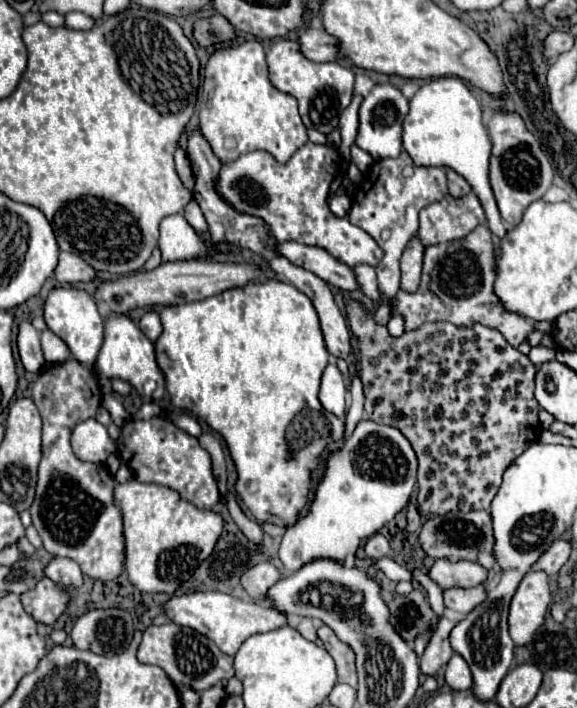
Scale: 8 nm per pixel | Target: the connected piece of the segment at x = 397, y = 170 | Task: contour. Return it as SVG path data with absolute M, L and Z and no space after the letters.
M402 151L396 159L376 161L360 179L352 195L352 209L348 219L352 225L364 229L382 247L384 259L376 267L378 287L382 297L390 299L400 289L400 255L408 241L418 231L418 213L426 205L440 201L448 193L446 173L442 167L418 167L412 157Z

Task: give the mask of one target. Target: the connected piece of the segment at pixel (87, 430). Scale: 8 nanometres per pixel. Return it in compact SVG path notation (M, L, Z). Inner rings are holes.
M86 419L72 431L72 449L78 459L102 465L108 455L116 453L116 443L110 439L102 423L96 419Z

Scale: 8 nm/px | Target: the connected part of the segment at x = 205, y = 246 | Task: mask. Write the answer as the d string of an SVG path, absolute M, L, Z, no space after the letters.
M180 213L162 219L158 247L162 261L190 261L228 251L228 243L204 241L204 237L196 233Z

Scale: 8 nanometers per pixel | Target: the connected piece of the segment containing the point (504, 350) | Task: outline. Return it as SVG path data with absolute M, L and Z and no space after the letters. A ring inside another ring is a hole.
M346 301L346 319L348 319L348 329L358 341L358 367L360 367L360 379L364 385L364 411L370 421L390 425L402 431L402 435L410 441L412 449L416 451L418 457L418 505L424 513L450 513L450 511L476 511L476 509L488 509L490 499L494 499L500 483L502 483L502 473L506 467L530 445L538 439L540 431L540 421L538 421L538 401L534 399L534 371L536 367L528 359L528 355L520 353L516 347L512 347L504 335L496 329L484 327L480 323L474 323L472 327L458 327L448 321L434 321L434 323L422 323L418 329L404 331L400 337L392 337L386 329L386 325L378 325L374 315L360 303L360 301Z

